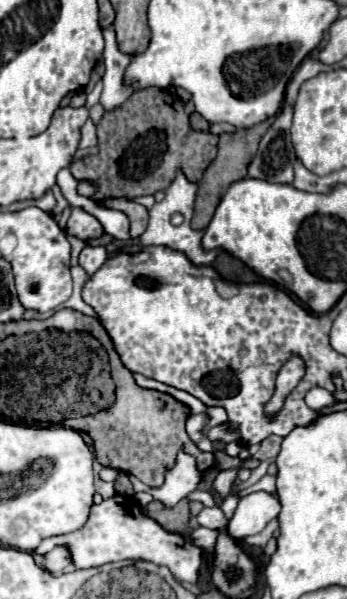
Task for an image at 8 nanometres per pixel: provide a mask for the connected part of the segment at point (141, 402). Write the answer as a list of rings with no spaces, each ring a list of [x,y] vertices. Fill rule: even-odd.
[[[108,344],[108,356],[112,366],[112,378],[116,382],[116,404],[92,416],[64,420],[66,428],[86,432],[94,440],[96,458],[102,466],[116,468],[126,474],[138,476],[148,486],[160,486],[164,480],[164,470],[174,464],[180,450],[192,454],[198,460],[198,470],[206,472],[214,466],[214,454],[202,452],[192,438],[186,434],[186,418],[190,416],[188,406],[176,402],[170,394],[158,390],[140,388],[132,372],[122,364],[120,356]]]

